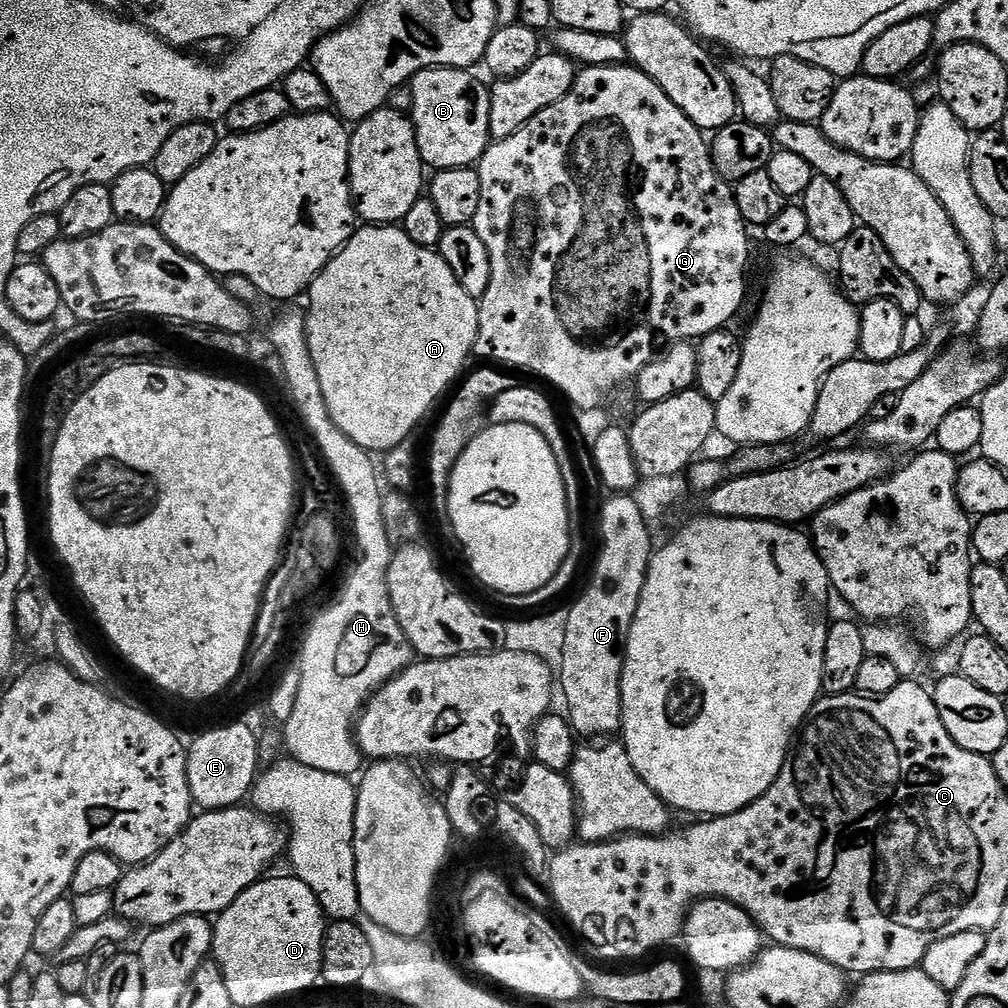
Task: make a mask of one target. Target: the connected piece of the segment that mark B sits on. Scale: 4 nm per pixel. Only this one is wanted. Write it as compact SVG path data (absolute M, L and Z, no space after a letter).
M427 68L410 81L412 112L420 157L429 169L471 168L490 143L490 88L462 68Z

